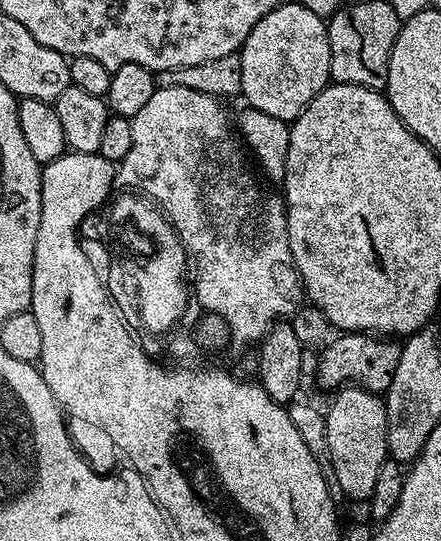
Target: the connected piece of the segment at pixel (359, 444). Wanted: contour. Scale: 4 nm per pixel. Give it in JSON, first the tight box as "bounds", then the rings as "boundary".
{"bounds":[326,386,388,502],"boundary":[[[344,386],[335,393],[336,401],[326,408],[326,442],[334,476],[349,501],[367,502],[374,494],[378,470],[382,470],[388,455],[388,423],[386,406],[377,393],[359,386]]]}

